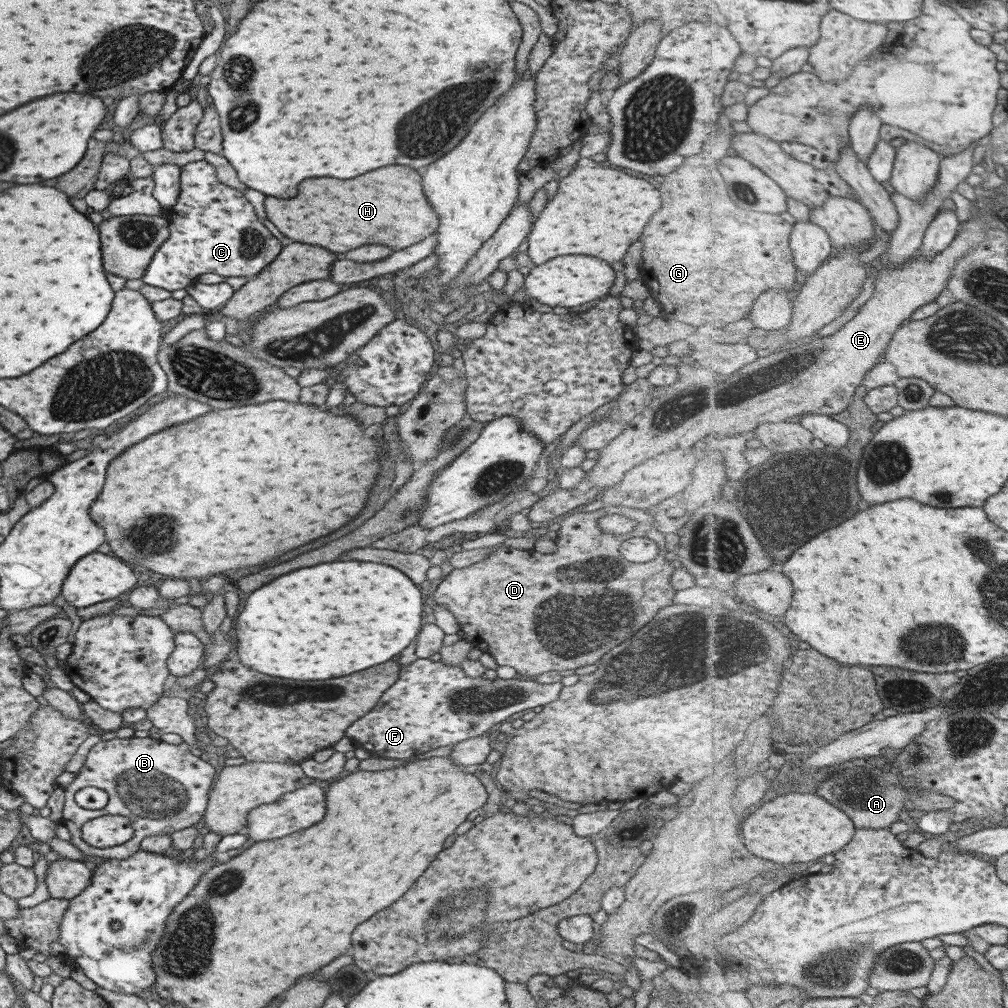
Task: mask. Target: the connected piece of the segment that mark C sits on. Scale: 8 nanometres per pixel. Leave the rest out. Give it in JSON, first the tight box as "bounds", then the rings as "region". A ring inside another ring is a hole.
{"bounds":[141,160,281,290],"region":[[[205,160],[190,162],[180,168],[179,197],[167,221],[168,238],[157,247],[145,272],[141,276],[143,284],[173,290],[185,289],[195,283],[202,274],[217,276],[243,276],[250,278],[263,271],[281,250],[281,244],[265,230],[261,220],[255,217],[252,205],[244,194],[221,184],[215,176],[215,168]]]}

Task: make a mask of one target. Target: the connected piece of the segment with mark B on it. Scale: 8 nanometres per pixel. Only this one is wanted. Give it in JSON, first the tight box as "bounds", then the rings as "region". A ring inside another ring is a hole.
{"bounds":[58,738,217,860],"region":[[[113,738],[113,740],[100,741],[95,744],[90,750],[81,768],[75,773],[73,781],[64,790],[63,811],[61,819],[58,822],[64,826],[70,834],[69,842],[83,854],[98,856],[99,858],[115,858],[115,860],[125,860],[129,858],[133,852],[137,852],[140,848],[140,842],[146,836],[163,834],[170,835],[173,832],[183,830],[183,828],[193,827],[200,818],[204,816],[207,804],[207,792],[214,782],[214,777],[217,775],[217,768],[209,765],[207,761],[193,756],[189,752],[189,746],[183,742],[177,746],[167,744],[160,740],[152,740],[151,738]],[[85,786],[95,786],[101,788],[107,793],[107,803],[101,810],[85,810],[80,808],[73,801],[73,794],[80,788]],[[104,815],[117,815],[125,818],[130,818],[130,824],[133,828],[133,836],[127,842],[114,846],[115,848],[99,849],[89,846],[81,839],[81,828],[85,822],[91,821],[96,817]]]}

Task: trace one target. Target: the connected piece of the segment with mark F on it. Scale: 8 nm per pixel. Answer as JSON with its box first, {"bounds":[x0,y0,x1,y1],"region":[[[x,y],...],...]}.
{"bounds":[344,659,562,759],"region":[[[415,659],[408,665],[400,665],[398,678],[394,684],[383,692],[361,719],[349,725],[344,735],[350,739],[354,748],[368,750],[373,756],[383,759],[407,759],[410,756],[425,753],[430,750],[455,745],[463,740],[477,737],[497,723],[503,723],[512,714],[537,706],[545,707],[559,697],[562,690],[560,682],[554,684],[538,684],[533,678],[510,680],[487,680],[483,676],[470,678],[463,674],[460,666],[443,664],[441,660],[434,662],[430,659]]]}

